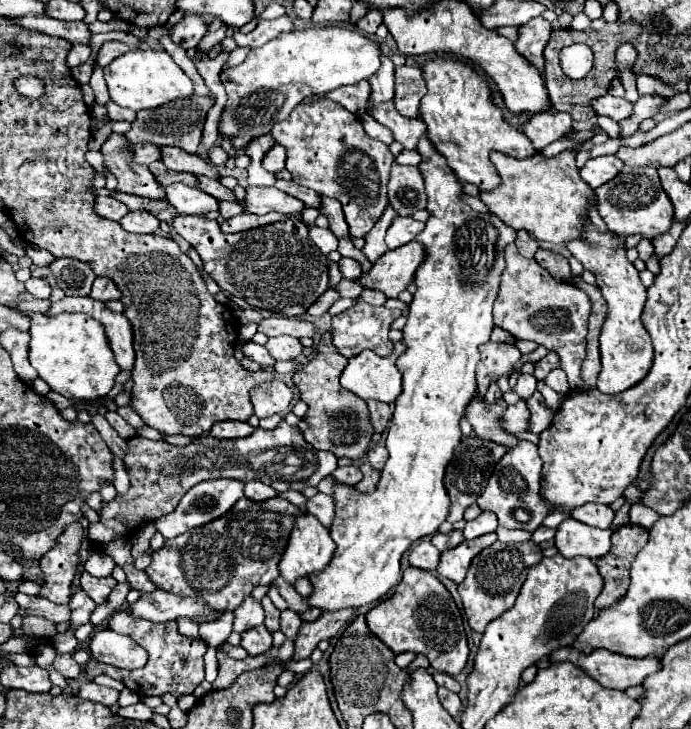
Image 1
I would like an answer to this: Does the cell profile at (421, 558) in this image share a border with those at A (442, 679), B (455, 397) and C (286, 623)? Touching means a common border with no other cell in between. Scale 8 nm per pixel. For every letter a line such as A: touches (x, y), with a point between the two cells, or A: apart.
A: apart
B: touches (419, 540)
C: apart

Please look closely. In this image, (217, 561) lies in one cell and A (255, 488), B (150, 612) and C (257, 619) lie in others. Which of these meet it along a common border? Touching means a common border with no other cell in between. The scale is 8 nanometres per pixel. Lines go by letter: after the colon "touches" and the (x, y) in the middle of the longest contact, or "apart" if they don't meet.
A: touches (259, 501)
B: touches (187, 597)
C: touches (242, 602)

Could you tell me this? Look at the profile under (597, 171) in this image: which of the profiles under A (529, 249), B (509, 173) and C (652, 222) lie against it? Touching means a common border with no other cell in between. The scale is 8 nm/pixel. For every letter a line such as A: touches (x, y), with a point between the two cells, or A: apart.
A: apart
B: touches (585, 181)
C: touches (611, 179)

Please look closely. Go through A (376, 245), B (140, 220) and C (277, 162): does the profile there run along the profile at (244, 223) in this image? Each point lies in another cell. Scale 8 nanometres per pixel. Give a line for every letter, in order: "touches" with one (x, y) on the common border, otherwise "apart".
A: apart
B: apart
C: apart

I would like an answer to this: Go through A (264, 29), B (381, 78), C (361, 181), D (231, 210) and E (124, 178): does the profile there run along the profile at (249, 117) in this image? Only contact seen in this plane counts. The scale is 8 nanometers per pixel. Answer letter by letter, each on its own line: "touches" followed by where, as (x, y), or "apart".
A: touches (272, 38)
B: touches (379, 68)
C: touches (284, 118)
D: apart
E: apart

